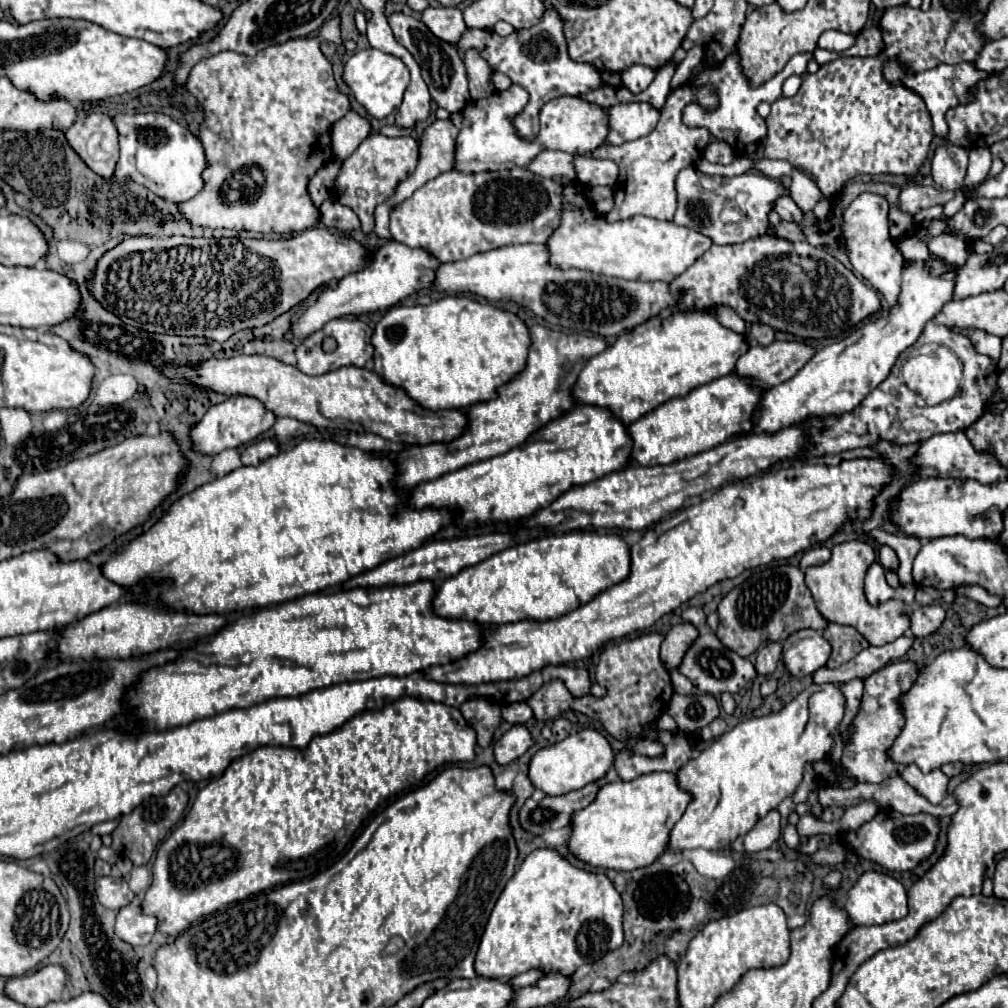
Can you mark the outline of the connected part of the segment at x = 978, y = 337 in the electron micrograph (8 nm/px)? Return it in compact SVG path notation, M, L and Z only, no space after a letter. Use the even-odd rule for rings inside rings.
M976 329L976 331L970 335L970 341L974 343L974 347L976 347L978 353L984 353L984 355L992 357L994 361L998 361L998 357L1000 357L1000 345L1002 345L1002 339L1000 339L1000 337L988 335L986 331Z

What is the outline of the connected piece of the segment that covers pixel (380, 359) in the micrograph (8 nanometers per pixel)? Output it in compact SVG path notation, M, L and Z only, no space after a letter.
M442 297L430 305L392 307L382 321L374 327L374 371L384 377L390 385L406 389L406 393L420 401L430 411L436 409L468 409L476 403L490 401L498 397L498 387L512 381L520 371L524 371L528 349L532 345L530 329L526 323L510 311L498 309L488 301L478 301L470 297Z

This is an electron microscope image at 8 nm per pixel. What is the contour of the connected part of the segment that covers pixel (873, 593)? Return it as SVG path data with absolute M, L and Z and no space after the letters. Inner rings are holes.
M874 563L868 573L866 573L866 585L864 585L864 593L870 605L880 605L886 603L890 599L898 599L898 597L906 597L908 591L904 591L902 587L898 591L894 591L888 583L886 583L886 571L880 563Z

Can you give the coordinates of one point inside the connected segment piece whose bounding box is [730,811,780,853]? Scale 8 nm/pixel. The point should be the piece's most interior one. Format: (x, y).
(766, 831)

